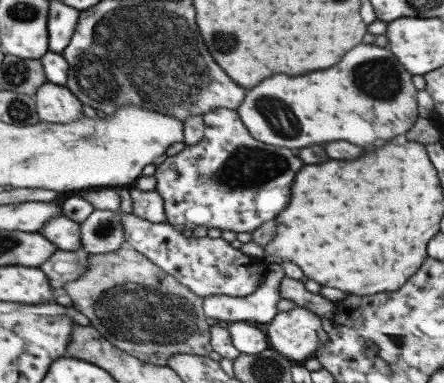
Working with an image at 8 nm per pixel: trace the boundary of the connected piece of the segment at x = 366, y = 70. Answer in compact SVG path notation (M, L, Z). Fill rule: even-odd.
M358 44L326 70L294 78L282 74L266 78L245 92L236 111L250 137L269 147L304 148L330 140L366 146L372 140L390 140L412 128L418 116L416 91L411 75L386 47ZM358 90L366 98L358 98Z

